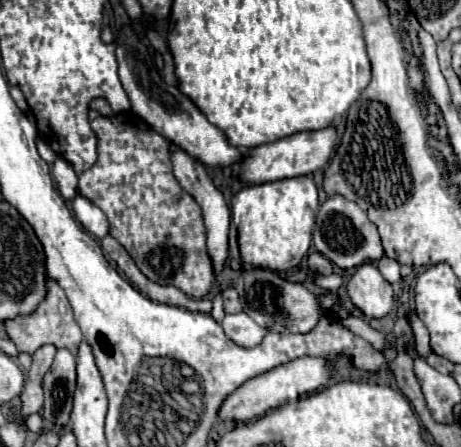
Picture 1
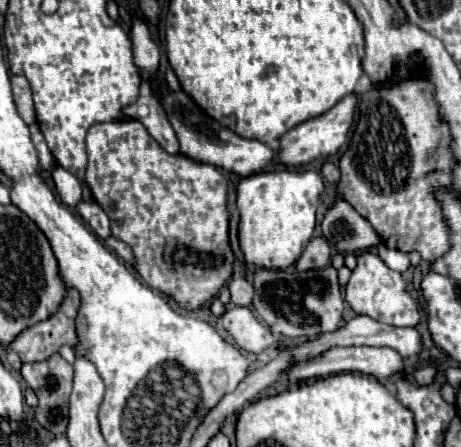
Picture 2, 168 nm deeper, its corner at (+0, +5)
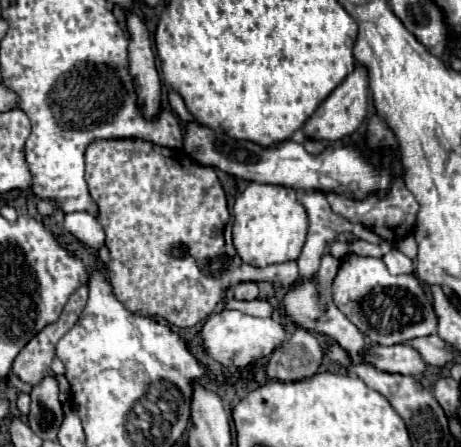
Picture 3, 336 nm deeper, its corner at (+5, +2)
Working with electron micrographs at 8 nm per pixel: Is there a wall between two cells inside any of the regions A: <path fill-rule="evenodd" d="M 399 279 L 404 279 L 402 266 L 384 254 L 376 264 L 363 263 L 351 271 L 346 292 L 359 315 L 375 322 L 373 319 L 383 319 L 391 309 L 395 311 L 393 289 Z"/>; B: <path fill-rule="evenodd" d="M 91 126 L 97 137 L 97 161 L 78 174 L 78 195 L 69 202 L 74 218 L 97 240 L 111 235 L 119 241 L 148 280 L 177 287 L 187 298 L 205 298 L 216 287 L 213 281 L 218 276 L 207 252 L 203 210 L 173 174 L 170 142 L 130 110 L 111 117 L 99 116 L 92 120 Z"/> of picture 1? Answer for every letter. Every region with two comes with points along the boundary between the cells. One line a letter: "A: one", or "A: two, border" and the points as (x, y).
A: two, border (376, 264), (378, 270), (395, 285)
B: two, border (78, 195), (81, 194), (88, 198), (104, 214), (109, 225), (108, 234)

